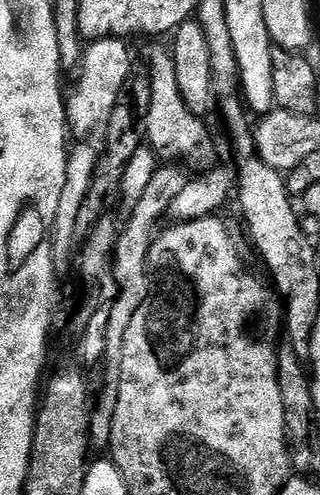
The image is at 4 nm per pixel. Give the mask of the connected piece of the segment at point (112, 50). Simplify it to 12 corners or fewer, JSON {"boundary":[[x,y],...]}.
{"boundary":[[121,38],[85,48],[65,98],[73,136],[107,126],[134,69]]}

